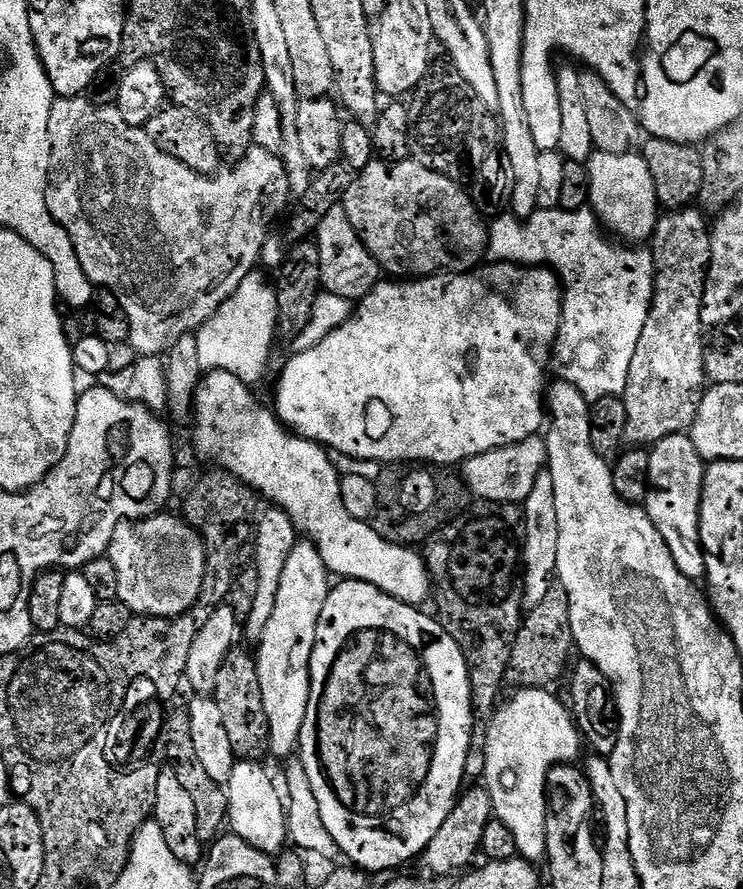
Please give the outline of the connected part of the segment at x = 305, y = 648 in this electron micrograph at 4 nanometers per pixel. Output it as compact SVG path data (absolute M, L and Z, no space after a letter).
M296 543L286 558L286 566L282 566L274 614L270 614L270 622L266 622L264 632L258 638L260 653L256 652L254 656L262 686L262 706L266 706L271 755L288 756L291 752L293 755L300 743L300 731L310 698L310 658L318 618L322 618L322 606L330 591L328 580L330 573L322 552L312 544Z

